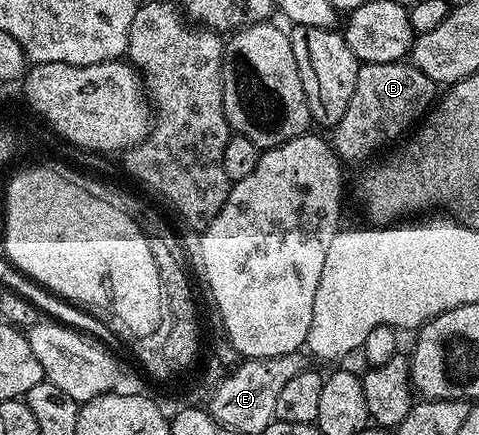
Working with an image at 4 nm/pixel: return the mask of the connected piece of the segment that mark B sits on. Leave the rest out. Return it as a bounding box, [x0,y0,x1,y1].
[332,62,436,165]

